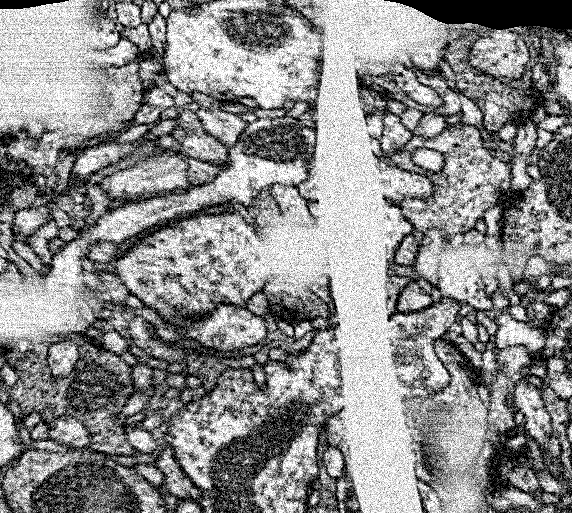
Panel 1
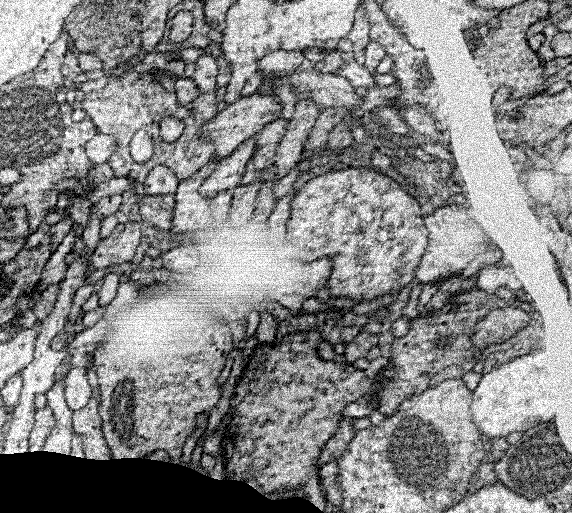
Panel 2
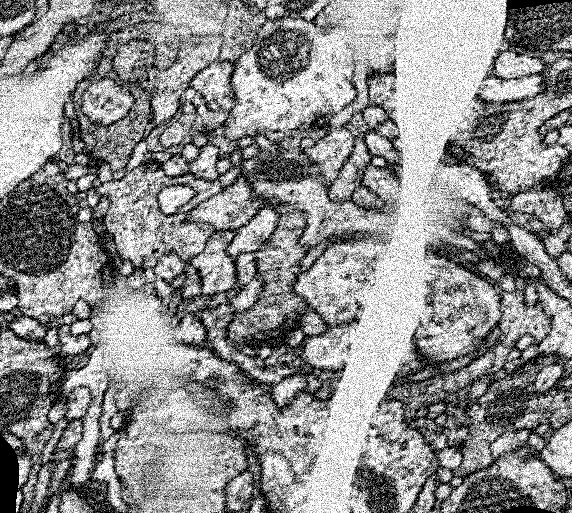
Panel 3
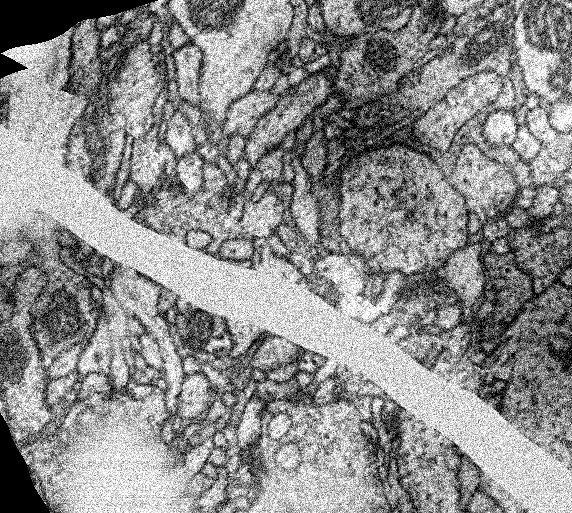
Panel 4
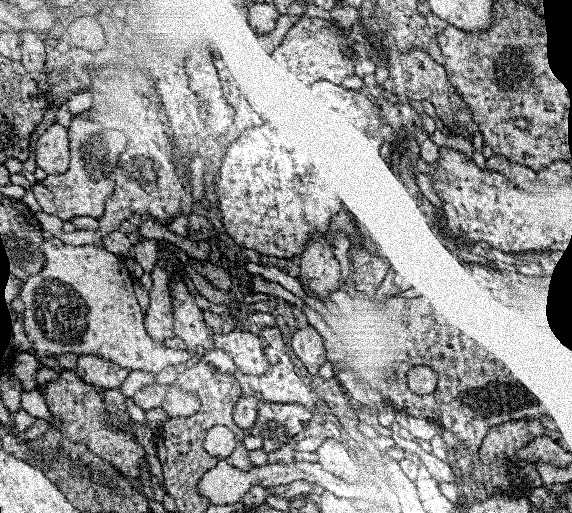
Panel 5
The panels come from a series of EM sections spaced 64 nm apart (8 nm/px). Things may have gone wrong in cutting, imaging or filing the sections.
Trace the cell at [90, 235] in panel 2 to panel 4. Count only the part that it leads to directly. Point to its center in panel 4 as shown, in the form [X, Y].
[152, 352]

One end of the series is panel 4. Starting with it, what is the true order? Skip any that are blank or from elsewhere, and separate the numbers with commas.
4, 5, 2, 3, 1

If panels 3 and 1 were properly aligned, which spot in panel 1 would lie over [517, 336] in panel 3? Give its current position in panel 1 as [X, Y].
[112, 312]

